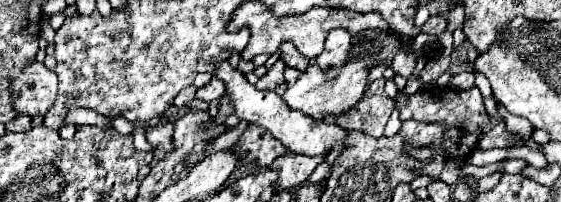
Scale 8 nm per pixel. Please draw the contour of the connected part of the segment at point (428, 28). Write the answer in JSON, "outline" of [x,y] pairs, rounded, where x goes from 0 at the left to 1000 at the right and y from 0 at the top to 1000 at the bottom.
{"outline":[[[766,79],[763,99],[759,99],[759,119],[752,129],[752,158],[759,158],[759,168],[788,168],[795,149],[795,99],[788,89],[788,79]]]}

